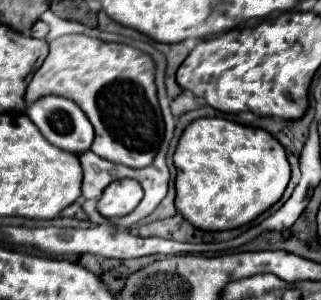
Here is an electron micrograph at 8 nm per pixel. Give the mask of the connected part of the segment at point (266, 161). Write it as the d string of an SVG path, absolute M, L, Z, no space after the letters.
M198 118L182 134L178 148L174 152L174 164L178 168L176 176L176 210L182 218L200 230L232 230L240 228L264 210L276 204L290 180L290 164L286 160L284 148L280 142L270 136L266 130L242 126L224 118Z

